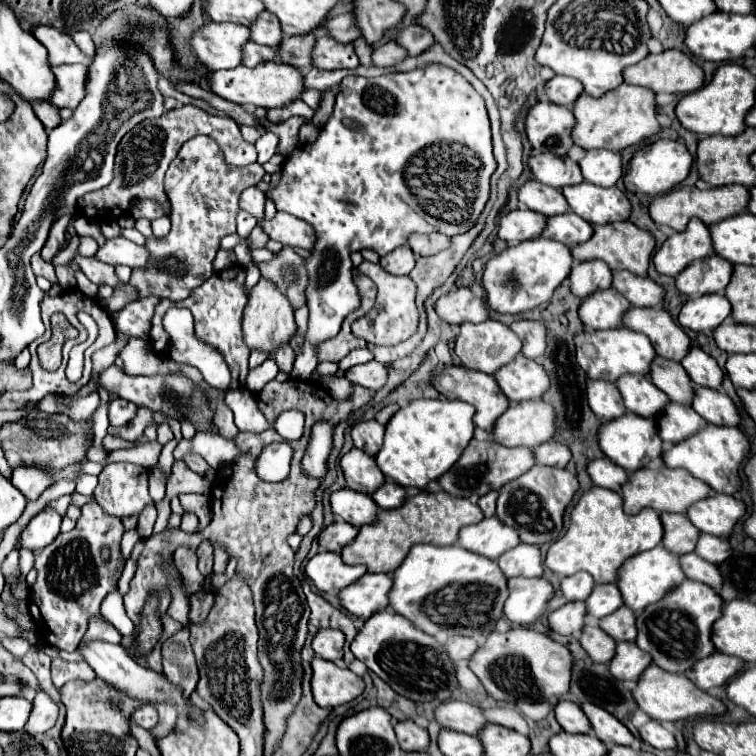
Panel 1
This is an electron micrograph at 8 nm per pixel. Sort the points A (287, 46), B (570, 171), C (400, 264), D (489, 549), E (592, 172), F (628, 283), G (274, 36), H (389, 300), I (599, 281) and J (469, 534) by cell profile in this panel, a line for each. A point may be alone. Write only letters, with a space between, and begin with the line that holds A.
A
B
C
D J
E
F
G
H
I

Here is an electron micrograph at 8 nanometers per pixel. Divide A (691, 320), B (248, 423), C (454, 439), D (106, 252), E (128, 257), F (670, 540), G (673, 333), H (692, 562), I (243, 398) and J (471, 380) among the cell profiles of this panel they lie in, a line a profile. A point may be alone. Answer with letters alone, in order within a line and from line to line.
A
B I
C
D E
F
G
H
J

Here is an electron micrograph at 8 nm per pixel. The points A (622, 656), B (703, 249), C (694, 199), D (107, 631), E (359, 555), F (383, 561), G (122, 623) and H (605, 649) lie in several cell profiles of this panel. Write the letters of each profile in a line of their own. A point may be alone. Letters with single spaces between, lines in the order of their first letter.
A
B
C
D
E F
G
H

